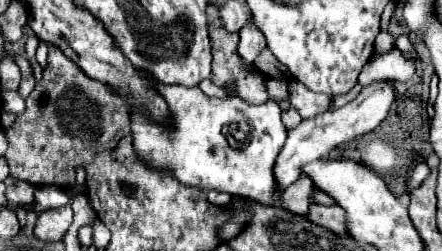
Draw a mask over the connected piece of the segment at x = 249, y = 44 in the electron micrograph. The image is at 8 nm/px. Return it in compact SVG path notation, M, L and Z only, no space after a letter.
M250 19L242 29L240 29L240 45L238 45L238 51L240 55L244 57L246 63L252 63L262 49L266 49L266 41L262 37L264 33L260 33L256 29L256 23L254 19Z

